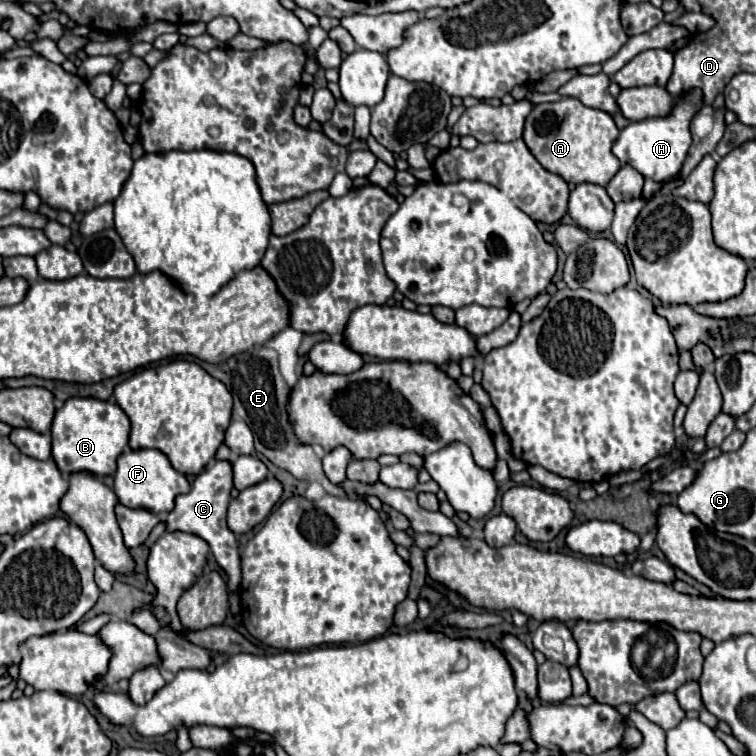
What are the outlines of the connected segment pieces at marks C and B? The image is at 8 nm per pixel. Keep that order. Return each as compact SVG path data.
M217 460L213 466L207 466L193 482L193 488L189 494L175 498L175 508L167 512L165 526L169 532L187 530L191 534L201 536L213 556L217 558L219 566L227 572L227 585L230 589L241 587L241 570L239 570L239 552L237 552L237 538L227 526L227 504L229 504L229 492L233 488L233 472L229 462Z
M69 398L63 408L55 412L51 436L53 460L63 476L87 470L101 478L115 472L115 460L129 442L129 418L115 402L97 398Z

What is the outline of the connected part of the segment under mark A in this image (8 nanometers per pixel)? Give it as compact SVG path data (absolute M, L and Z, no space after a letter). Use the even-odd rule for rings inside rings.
M567 96L557 102L537 104L533 112L527 116L523 132L525 144L545 170L559 174L573 184L591 182L599 186L607 186L607 182L621 168L619 160L611 152L611 146L617 140L617 136L619 128L615 126L613 116L609 112L589 108L581 104L577 98Z

